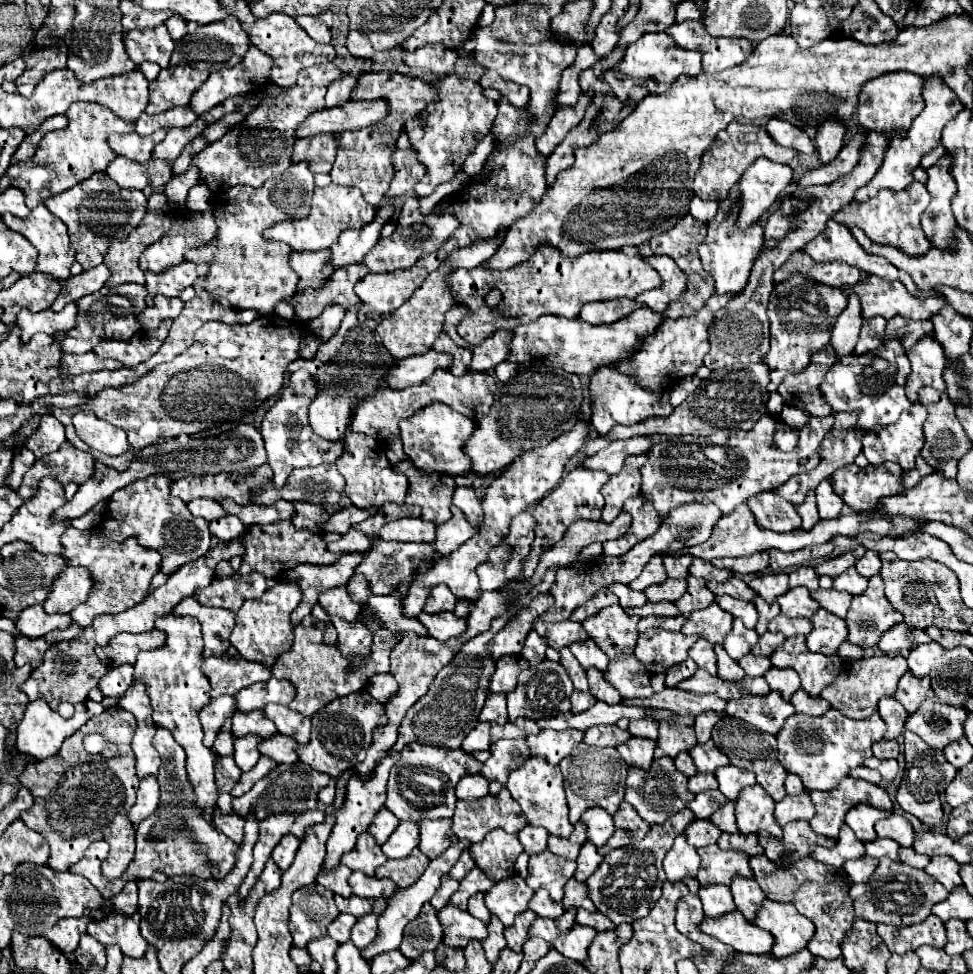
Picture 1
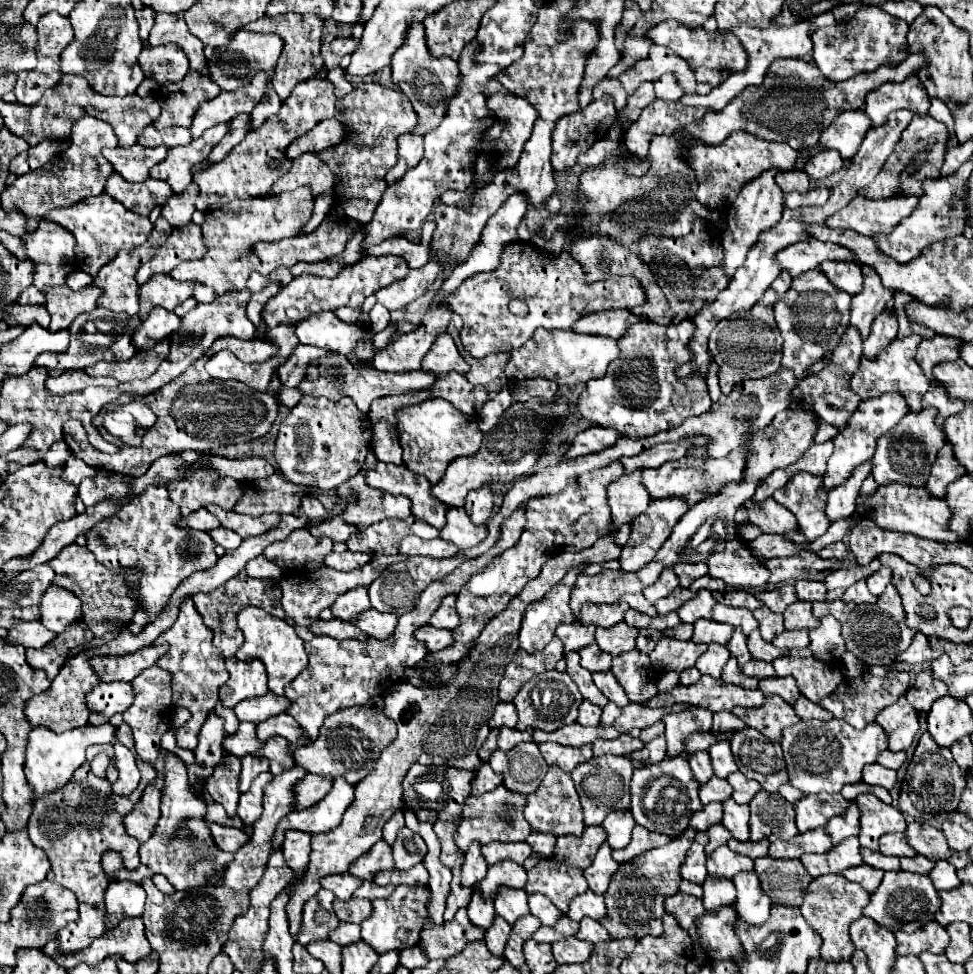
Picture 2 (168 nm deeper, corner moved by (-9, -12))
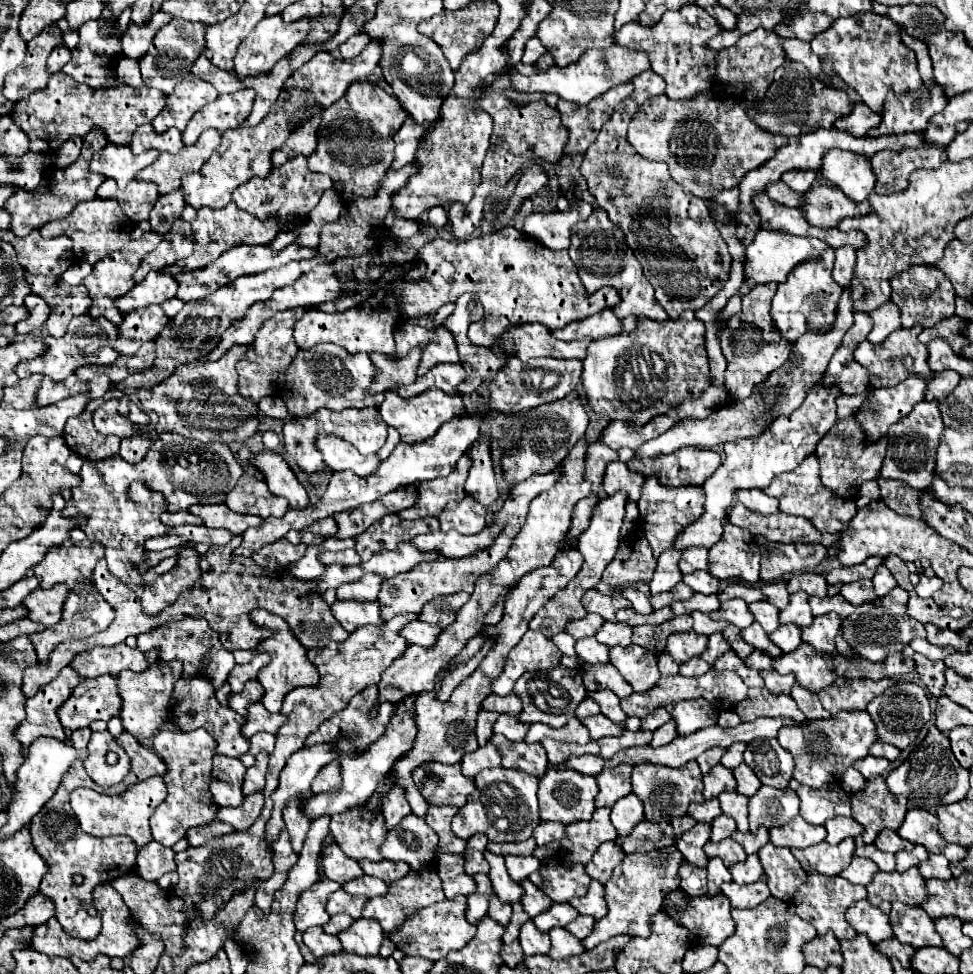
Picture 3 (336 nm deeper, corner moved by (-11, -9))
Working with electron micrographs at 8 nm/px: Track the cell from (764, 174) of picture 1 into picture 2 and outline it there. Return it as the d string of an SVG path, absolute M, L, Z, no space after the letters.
M801 170L777 172L775 182L783 190L783 194L789 194L793 190L797 190L797 192L807 192L809 190L809 176L805 172L801 172Z

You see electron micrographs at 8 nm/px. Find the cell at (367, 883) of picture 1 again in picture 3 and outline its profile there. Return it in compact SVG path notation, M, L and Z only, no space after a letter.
M363 875L359 879L351 879L343 883L343 889L351 895L365 895L365 897L377 897L387 893L387 883L383 883L381 879Z

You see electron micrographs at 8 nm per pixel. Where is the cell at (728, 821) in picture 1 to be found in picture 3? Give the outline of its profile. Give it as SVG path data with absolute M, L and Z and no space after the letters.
M725 791L719 795L721 801L721 811L725 815L731 815L737 821L737 829L739 831L749 831L749 823L747 823L747 803L749 799L737 791Z

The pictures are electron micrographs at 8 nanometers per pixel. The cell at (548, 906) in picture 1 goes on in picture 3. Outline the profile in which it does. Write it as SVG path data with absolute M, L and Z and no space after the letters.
M523 879L521 887L525 889L525 893L521 897L521 905L529 917L537 917L539 913L543 913L543 909L549 909L551 899L541 889L537 889L529 879Z

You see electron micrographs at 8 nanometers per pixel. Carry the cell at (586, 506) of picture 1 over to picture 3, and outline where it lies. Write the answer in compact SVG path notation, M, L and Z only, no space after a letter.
M601 437L593 443L589 443L589 451L587 451L587 465L585 469L591 471L589 473L589 481L591 481L591 487L593 491L599 493L599 499L607 497L603 493L603 487L601 487L601 479L603 479L603 469L607 467L607 463L611 461L627 461L627 457L633 455L633 451L629 449L621 449L621 451L615 451L611 447L607 447Z

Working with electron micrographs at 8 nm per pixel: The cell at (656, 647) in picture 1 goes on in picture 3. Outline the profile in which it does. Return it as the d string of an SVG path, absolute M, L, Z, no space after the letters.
M687 631L687 633L673 633L667 639L667 653L677 661L689 661L691 657L697 657L703 653L703 649L707 647L707 637L705 635L697 635L695 631Z

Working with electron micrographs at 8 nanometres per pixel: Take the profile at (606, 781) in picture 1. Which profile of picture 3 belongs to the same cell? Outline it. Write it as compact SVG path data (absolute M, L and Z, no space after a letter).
M617 765L611 769L603 769L603 773L595 777L599 783L599 795L595 799L595 805L613 807L617 799L629 795L631 793L631 771L633 771L633 765Z

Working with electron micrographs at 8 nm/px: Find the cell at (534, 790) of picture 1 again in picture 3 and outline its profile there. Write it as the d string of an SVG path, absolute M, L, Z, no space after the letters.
M551 769L545 773L543 779L539 779L539 813L543 821L561 821L569 825L571 821L581 821L591 817L595 811L595 795L599 793L597 779L587 777L583 773L575 773L573 769L565 769L563 773L551 773Z

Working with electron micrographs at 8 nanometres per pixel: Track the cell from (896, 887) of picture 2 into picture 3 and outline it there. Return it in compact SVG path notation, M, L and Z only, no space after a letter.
M917 867L907 869L905 873L885 873L877 871L873 875L873 881L867 885L867 899L873 905L881 905L883 901L895 903L901 901L905 905L923 905L927 899L925 879L921 877Z

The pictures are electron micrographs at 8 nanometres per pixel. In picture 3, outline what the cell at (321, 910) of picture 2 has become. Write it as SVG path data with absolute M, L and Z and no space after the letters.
M323 877L313 887L305 889L299 895L297 909L295 909L295 927L303 933L307 927L321 927L329 921L329 915L325 911L327 899L333 891L337 891L341 885L337 881L331 881Z

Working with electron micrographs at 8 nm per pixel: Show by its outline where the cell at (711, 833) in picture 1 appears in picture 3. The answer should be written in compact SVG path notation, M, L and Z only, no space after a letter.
M719 815L719 817L715 817L713 823L711 823L711 839L713 839L713 841L721 841L721 839L725 839L725 837L731 837L731 833L733 833L735 829L737 829L737 825L735 825L735 821L733 821L731 817Z

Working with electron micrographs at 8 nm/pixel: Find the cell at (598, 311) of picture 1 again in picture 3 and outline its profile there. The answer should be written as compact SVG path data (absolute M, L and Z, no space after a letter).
M603 309L603 313L597 313L595 317L589 317L587 321L575 321L563 329L555 329L551 331L551 335L561 341L571 341L571 339L597 341L601 337L629 333L631 329L635 329L635 321L637 321L635 317L617 319L615 313L611 313L611 309Z

